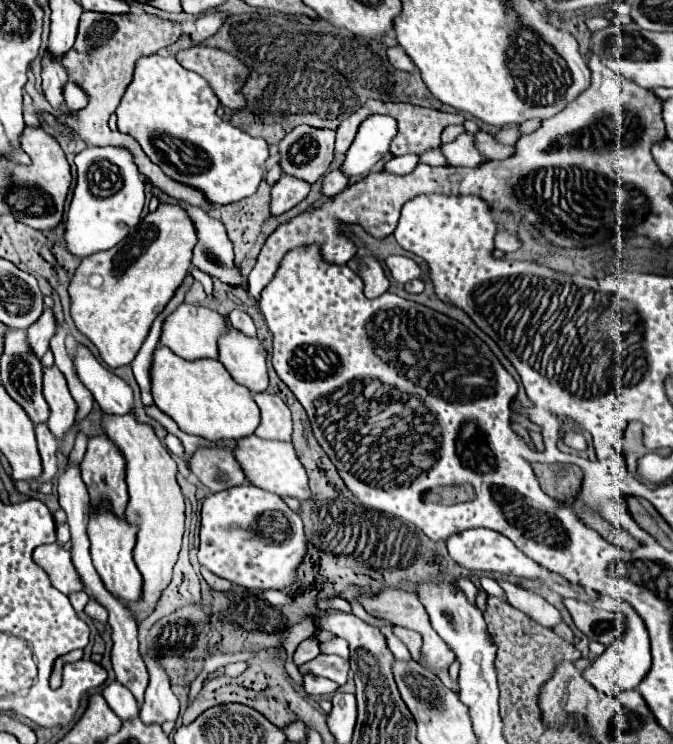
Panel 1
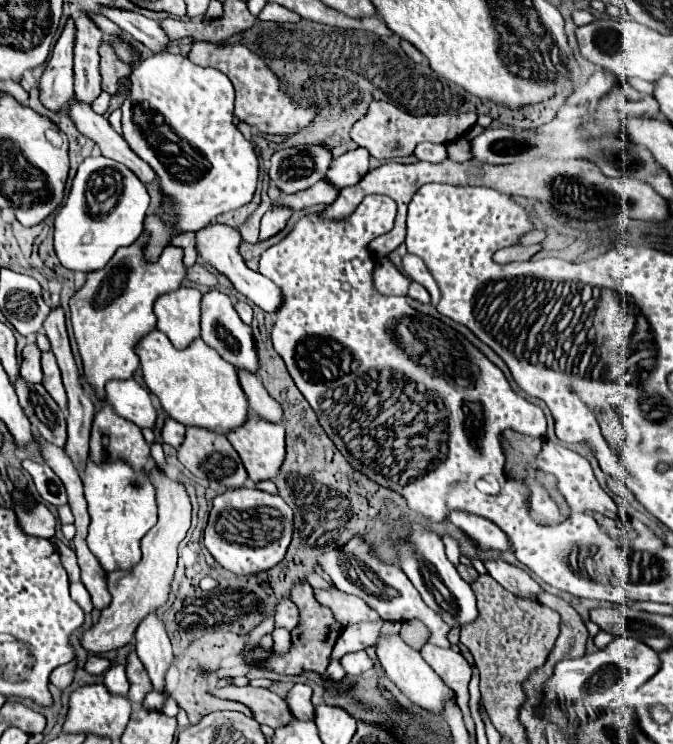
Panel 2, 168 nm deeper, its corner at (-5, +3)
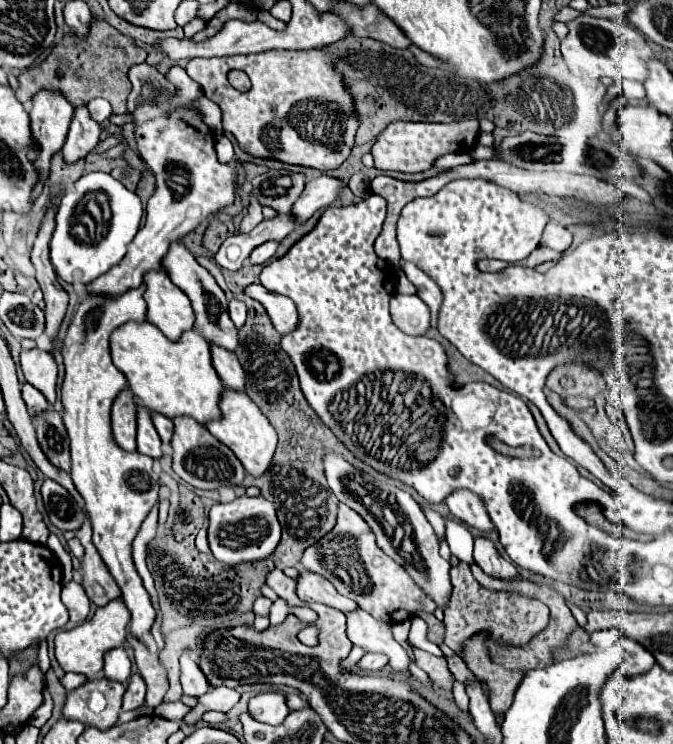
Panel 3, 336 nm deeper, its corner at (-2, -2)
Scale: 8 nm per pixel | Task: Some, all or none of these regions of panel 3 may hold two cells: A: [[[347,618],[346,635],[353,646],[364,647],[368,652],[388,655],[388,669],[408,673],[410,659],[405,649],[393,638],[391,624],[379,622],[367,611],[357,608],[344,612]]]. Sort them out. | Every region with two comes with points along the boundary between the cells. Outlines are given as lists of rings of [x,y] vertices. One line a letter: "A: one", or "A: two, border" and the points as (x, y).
A: one

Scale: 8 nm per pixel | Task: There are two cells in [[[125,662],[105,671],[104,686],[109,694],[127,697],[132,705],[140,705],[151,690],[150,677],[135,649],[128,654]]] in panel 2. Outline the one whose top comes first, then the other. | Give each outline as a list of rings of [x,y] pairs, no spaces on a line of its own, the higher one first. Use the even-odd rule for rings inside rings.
[[[133,649],[126,658],[125,672],[130,683],[128,697],[132,705],[140,705],[146,693],[151,690],[151,680],[146,672],[146,668],[142,665],[142,661],[138,658],[135,649]]]
[[[125,664],[115,665],[105,671],[104,686],[114,696],[128,697],[130,683],[125,672]]]

